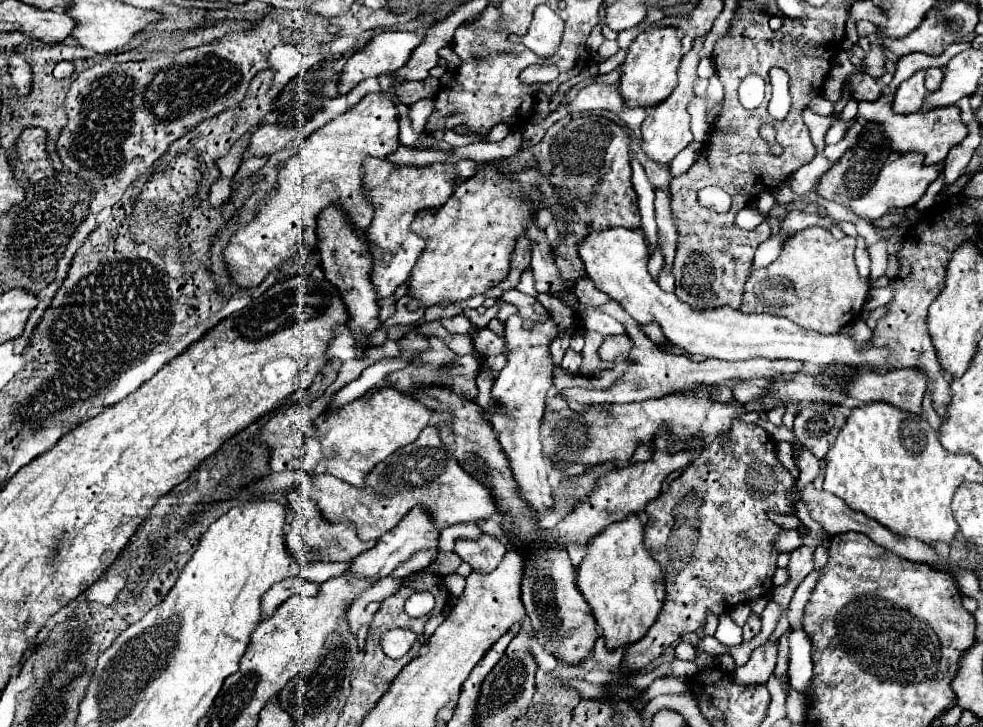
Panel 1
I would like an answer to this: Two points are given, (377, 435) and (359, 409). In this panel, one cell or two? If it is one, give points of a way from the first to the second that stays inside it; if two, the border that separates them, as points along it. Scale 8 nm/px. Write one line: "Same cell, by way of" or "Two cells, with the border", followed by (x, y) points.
Same cell, by way of (370, 439)

